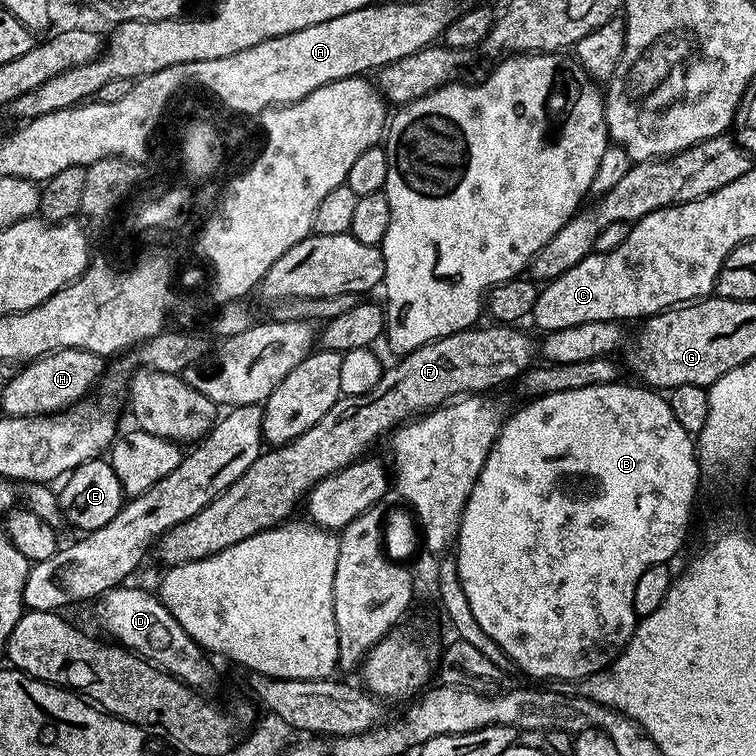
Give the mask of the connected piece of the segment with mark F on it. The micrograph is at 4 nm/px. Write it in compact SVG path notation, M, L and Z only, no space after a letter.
M493 323L493 328L480 328L473 326L462 330L458 334L450 334L441 340L435 340L429 344L423 344L406 356L401 356L395 362L396 365L385 367L382 378L374 390L357 396L341 396L326 414L306 434L294 438L288 444L269 447L261 451L260 457L253 462L250 470L238 478L238 482L231 484L221 496L214 498L194 518L174 526L165 532L158 541L158 549L164 555L165 565L185 564L201 560L207 556L218 554L254 534L264 532L268 528L275 528L289 519L288 516L296 507L301 507L302 501L311 492L316 484L322 482L327 476L333 476L336 472L356 463L365 455L364 452L371 444L376 444L380 439L387 437L396 431L402 424L415 420L417 416L423 416L426 412L432 412L436 408L442 408L445 404L463 398L469 394L488 394L499 384L508 384L519 381L520 377L533 367L537 359L538 348L524 332L519 332L519 327L509 326L504 323Z

